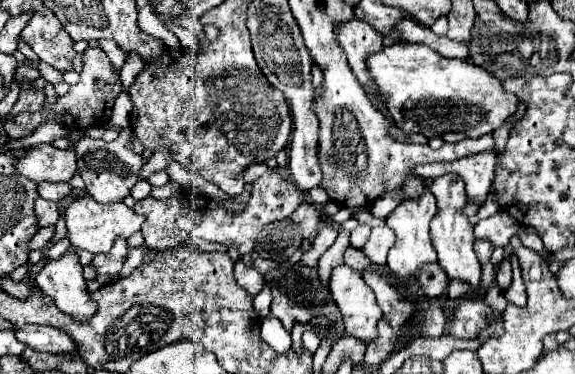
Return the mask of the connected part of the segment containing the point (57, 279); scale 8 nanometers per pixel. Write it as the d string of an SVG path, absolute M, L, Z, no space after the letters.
M71 249L61 259L47 261L35 277L35 283L53 299L59 311L77 321L89 321L97 311L97 303L89 297L79 257Z

